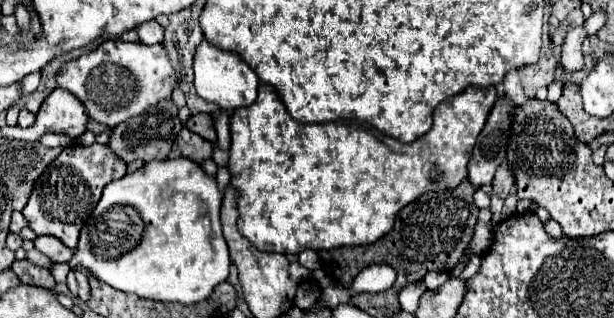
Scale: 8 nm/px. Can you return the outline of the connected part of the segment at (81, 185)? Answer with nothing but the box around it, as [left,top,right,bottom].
[22,144,126,250]

